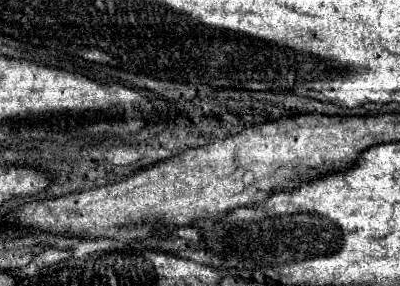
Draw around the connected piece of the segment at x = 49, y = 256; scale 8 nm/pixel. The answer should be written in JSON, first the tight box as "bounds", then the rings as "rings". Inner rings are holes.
{"bounds":[33,248,71,268],"rings":[[[48,248],[44,252],[38,254],[33,263],[39,268],[44,267],[47,264],[58,263],[71,256],[71,250],[57,250],[54,248]]]}

